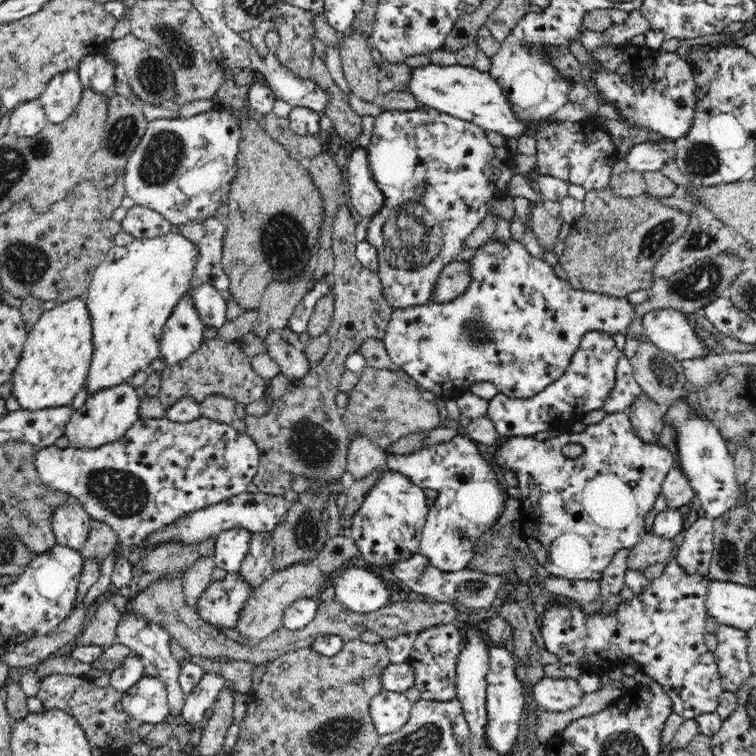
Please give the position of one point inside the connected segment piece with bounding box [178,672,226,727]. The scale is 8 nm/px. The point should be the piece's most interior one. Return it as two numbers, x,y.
206,692

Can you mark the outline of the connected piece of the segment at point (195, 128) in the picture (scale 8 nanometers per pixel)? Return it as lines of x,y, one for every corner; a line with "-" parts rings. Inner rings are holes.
214,107
210,112
202,112
191,118
160,118
152,120
138,146
128,158
125,168
124,186
126,194
134,198
140,206
151,208
164,215
177,228
188,221
201,221
214,217
218,207
226,200
228,188
236,176
236,160
242,132
239,117
231,108

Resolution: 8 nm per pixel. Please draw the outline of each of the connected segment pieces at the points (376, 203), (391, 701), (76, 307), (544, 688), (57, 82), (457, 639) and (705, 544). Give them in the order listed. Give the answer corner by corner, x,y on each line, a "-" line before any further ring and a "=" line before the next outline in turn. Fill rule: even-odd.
355,147
346,155
349,158
346,178
348,178
350,204
360,216
370,219
382,210
382,206
386,204
386,197
374,181
369,168
367,150
=
383,688
382,692
371,700
369,706
369,714
378,734
392,734
401,730
411,718
412,705
405,693
=
86,295
57,303
54,308
44,311
32,330
27,333
18,366
12,376
14,384
12,395
17,398
22,409
40,410
70,405
74,396
87,382
92,354
94,354
92,317
90,317
90,311
86,307
=
544,676
537,683
531,685
530,696
532,696
534,702
540,707
552,712
568,712
568,710
572,710
581,701
582,695
584,694
578,681
570,678
=
67,70
51,77
39,97
49,123
62,123
75,114
83,98
83,86
77,70
=
454,624
434,626
413,637
412,651
406,663
414,670
414,686
422,699
448,702
456,697
455,672
463,642
460,630
=
708,516
698,518
686,530
675,557
684,572
708,578
714,552
713,532
713,519

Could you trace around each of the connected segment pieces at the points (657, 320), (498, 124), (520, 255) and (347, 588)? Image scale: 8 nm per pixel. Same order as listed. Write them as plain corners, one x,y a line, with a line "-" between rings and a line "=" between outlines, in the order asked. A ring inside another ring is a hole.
658,309
642,316
642,336
660,350
668,351
676,360
706,356
704,345
695,335
692,323
681,311
=
430,63
414,67
411,70
408,91
422,106
472,122
484,131
500,133
506,139
508,137
518,139
526,132
528,126
534,125
514,117
510,101
496,79
486,71
478,71
472,65
464,66
456,63
452,66
440,66
=
494,236
490,242
475,250
473,258
469,260
468,263
471,279
464,294
447,303
426,303
404,307
403,309
393,309
382,338
391,361
401,370
408,373
408,376
410,376
414,382
418,383
421,390
424,390
424,395
429,398
440,398
440,400
444,400
444,402
451,398
454,400
464,393
470,392
469,389
472,384
480,382
490,382
497,387
498,392
510,397
520,399
530,398
532,395
538,394
541,390
546,389
546,386
550,386
552,382
555,382
564,374
584,334
591,330
601,330
611,335
617,332
625,334
630,321
636,316
634,305
628,301
627,297
622,299
574,289
568,280
564,281
556,275
556,272
552,269
552,265
546,263
543,258
541,259
530,255
528,250
526,250
526,246
524,246
521,241
518,242
518,240
514,240
514,238
511,238
509,242
504,242
503,244
=
351,566
337,572
334,577
335,599
353,612
376,612
390,601
390,583
364,567

